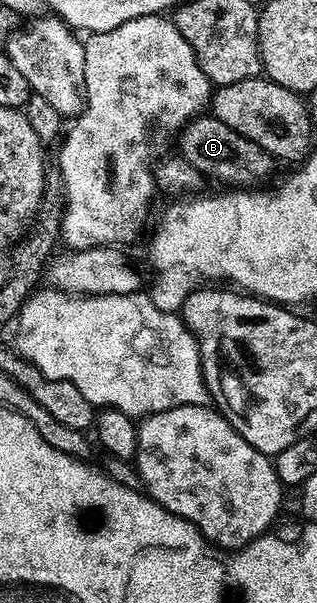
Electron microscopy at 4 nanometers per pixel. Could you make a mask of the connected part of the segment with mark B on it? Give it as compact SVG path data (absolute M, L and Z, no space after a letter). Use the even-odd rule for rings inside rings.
M203 112L190 119L182 127L176 141L177 153L184 160L188 160L192 168L199 170L207 179L219 178L222 182L230 182L226 184L234 188L246 188L251 184L261 183L258 181L268 177L270 169L276 166L275 159L268 152L264 152L260 144L252 144L252 140L240 136L240 132L232 132L228 124L224 124L210 112Z

